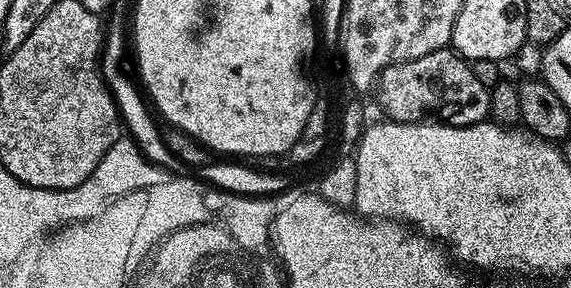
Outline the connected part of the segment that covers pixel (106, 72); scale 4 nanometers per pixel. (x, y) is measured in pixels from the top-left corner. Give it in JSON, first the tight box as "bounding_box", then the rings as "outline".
{"bounding_box":[100,24,186,174],"outline":[[[117,24],[111,25],[110,28],[108,25],[107,31],[103,36],[103,51],[100,58],[101,75],[105,77],[106,86],[113,93],[113,101],[117,103],[117,110],[121,114],[124,127],[127,129],[128,135],[136,140],[141,151],[145,153],[146,158],[156,162],[158,168],[166,168],[178,174],[184,173],[186,171],[185,164],[181,160],[176,160],[173,157],[172,150],[165,145],[165,140],[161,137],[161,132],[157,129],[156,122],[153,121],[154,113],[151,111],[142,89],[138,87],[135,80],[135,85],[133,85],[132,78],[125,73],[125,68],[121,65],[125,60],[125,44],[127,48],[126,29],[124,32]]]}

